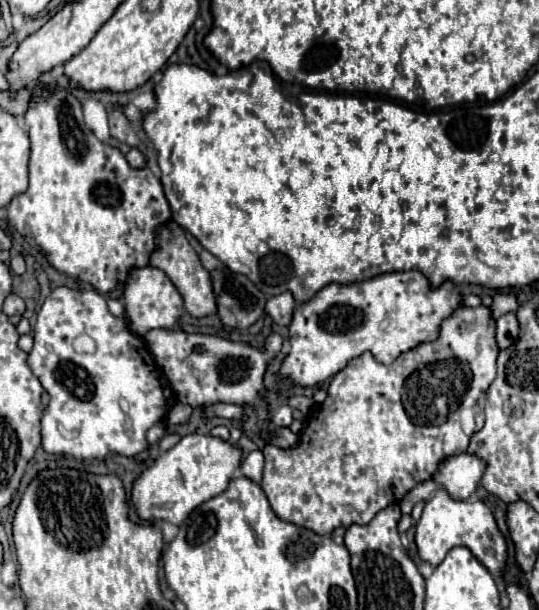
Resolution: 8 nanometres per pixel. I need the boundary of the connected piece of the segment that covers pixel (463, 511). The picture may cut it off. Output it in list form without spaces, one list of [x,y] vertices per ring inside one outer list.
[[[438,489],[436,495],[426,503],[422,517],[416,525],[416,545],[418,545],[418,553],[424,561],[432,563],[434,567],[442,563],[442,559],[446,557],[446,553],[452,547],[468,547],[480,563],[484,563],[492,575],[500,577],[508,559],[508,545],[504,535],[500,533],[492,511],[488,509],[486,503],[482,503],[480,499],[472,499],[472,501],[458,501],[452,499],[448,495],[446,489]]]

